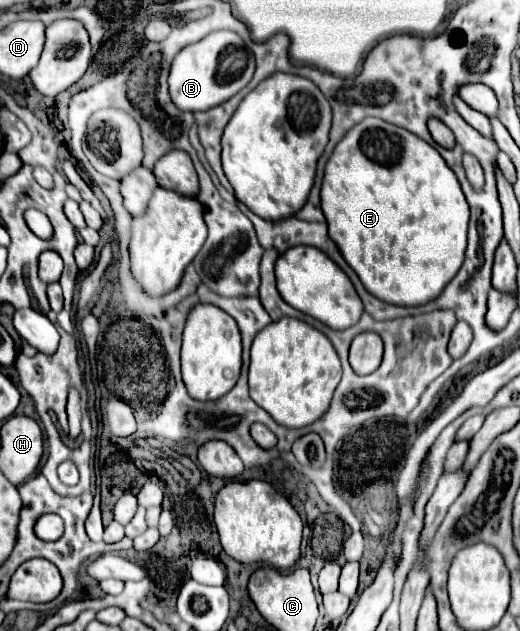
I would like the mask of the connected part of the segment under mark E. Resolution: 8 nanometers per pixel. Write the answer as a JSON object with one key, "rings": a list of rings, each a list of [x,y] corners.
{"rings":[[[365,118],[363,122],[359,122],[357,126],[353,126],[353,130],[349,130],[343,140],[335,146],[327,168],[325,168],[325,178],[323,178],[323,186],[321,186],[321,210],[327,218],[329,224],[329,236],[331,240],[339,246],[345,262],[359,274],[361,284],[371,292],[377,294],[379,300],[389,302],[389,304],[403,304],[403,300],[399,298],[407,298],[407,306],[419,306],[425,304],[429,300],[435,300],[443,288],[451,282],[451,278],[457,274],[457,270],[461,268],[463,262],[463,252],[467,246],[467,222],[469,222],[469,204],[461,192],[459,180],[455,176],[455,172],[445,164],[445,160],[441,158],[441,154],[425,144],[421,138],[417,138],[413,132],[401,128],[401,126],[393,126],[381,118]]]}

